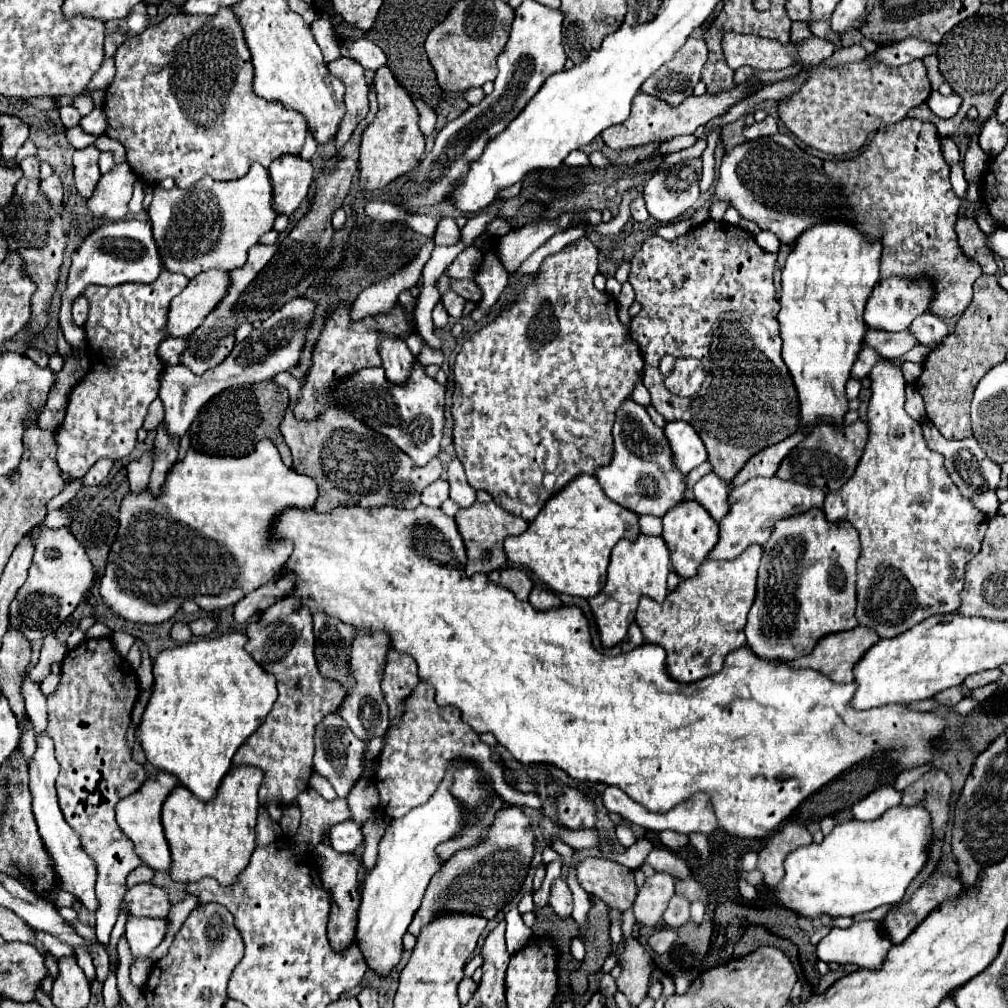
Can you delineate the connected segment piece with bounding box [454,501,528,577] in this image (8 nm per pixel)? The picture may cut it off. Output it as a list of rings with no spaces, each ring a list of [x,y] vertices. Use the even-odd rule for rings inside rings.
[[[494,501],[490,503],[474,503],[468,509],[460,509],[456,513],[456,523],[458,523],[458,531],[464,537],[464,545],[466,545],[466,553],[468,553],[468,565],[466,565],[466,575],[474,575],[474,573],[490,573],[494,569],[500,569],[502,565],[506,565],[506,553],[502,549],[502,541],[508,535],[522,535],[528,527],[528,523],[522,517],[516,517],[508,511],[504,511],[500,505],[496,505]]]

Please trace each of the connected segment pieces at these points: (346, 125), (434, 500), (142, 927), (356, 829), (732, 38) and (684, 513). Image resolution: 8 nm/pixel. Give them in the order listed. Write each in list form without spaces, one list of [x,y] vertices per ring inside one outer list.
[[[340,57],[332,63],[328,63],[328,69],[332,75],[342,79],[346,85],[346,95],[344,95],[346,115],[344,115],[338,135],[334,139],[334,145],[338,149],[338,147],[342,147],[342,143],[346,143],[346,139],[352,135],[354,127],[368,113],[368,81],[364,77],[364,67],[354,59]]]
[[[434,481],[422,491],[422,503],[428,507],[440,507],[448,499],[448,481]]]
[[[130,917],[126,923],[126,939],[134,951],[134,965],[130,969],[130,979],[136,987],[142,987],[150,973],[148,955],[162,943],[166,937],[166,921],[164,919],[138,919]]]
[[[344,821],[332,827],[330,833],[330,845],[340,851],[340,853],[352,853],[356,851],[364,841],[364,833],[362,833],[362,825],[354,823],[354,821]]]
[[[726,31],[722,33],[722,51],[726,57],[726,63],[730,65],[730,69],[738,69],[738,67],[754,67],[754,69],[770,69],[770,71],[778,71],[778,69],[786,69],[790,65],[802,65],[802,67],[814,67],[822,61],[826,61],[828,57],[832,57],[832,53],[836,51],[834,43],[826,37],[806,37],[800,43],[788,43],[782,45],[780,41],[774,39],[764,39],[758,35],[744,35],[744,33],[734,33],[734,31]]]
[[[686,501],[682,507],[674,507],[674,511],[666,513],[662,539],[666,541],[666,545],[670,549],[672,571],[682,579],[690,579],[690,577],[698,575],[698,567],[704,563],[708,553],[718,543],[718,523],[714,523],[714,519],[710,519],[710,515],[706,515],[706,509],[700,503]]]

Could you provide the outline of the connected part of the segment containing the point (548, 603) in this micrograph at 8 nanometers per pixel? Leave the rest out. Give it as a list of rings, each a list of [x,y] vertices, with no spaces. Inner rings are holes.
[[[540,587],[532,589],[528,601],[530,601],[530,605],[534,605],[534,609],[540,609],[540,611],[546,611],[546,609],[562,605],[560,599],[556,597],[556,593],[552,593],[550,589],[540,589]]]

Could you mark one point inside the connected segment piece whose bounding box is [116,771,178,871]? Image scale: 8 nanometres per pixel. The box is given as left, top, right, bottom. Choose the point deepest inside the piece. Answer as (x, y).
(138, 815)

